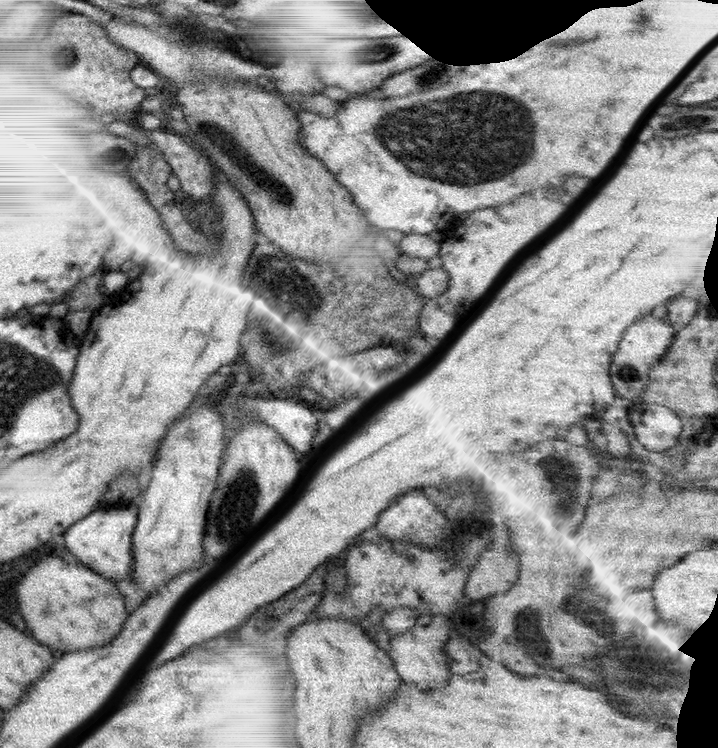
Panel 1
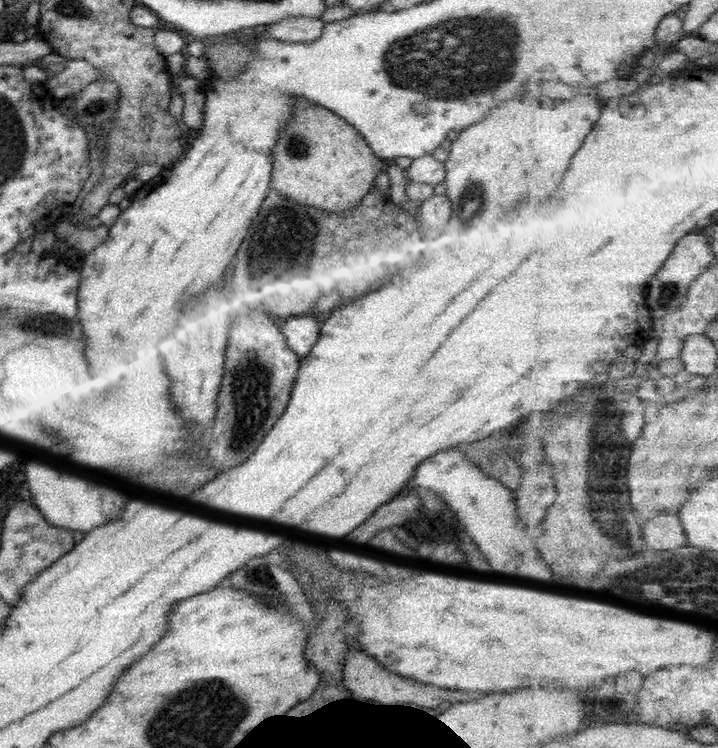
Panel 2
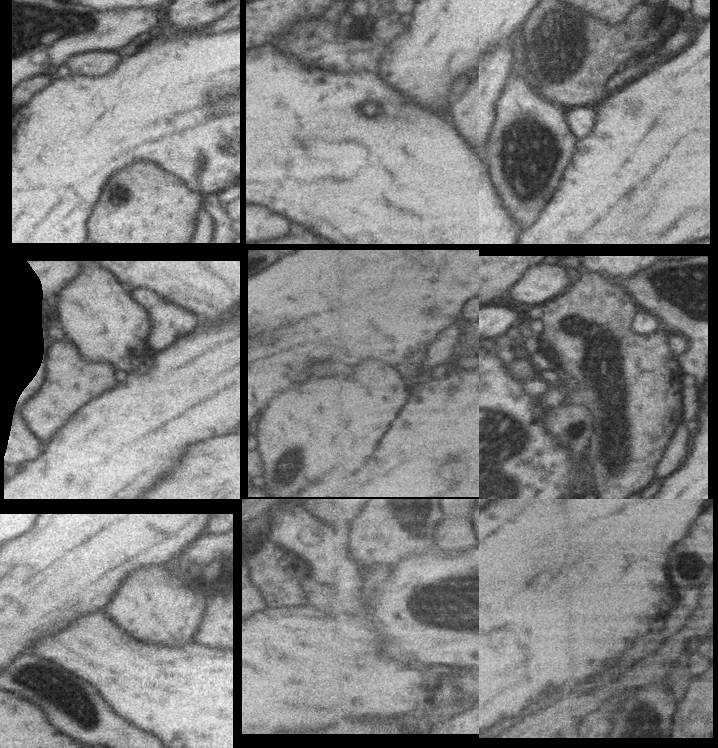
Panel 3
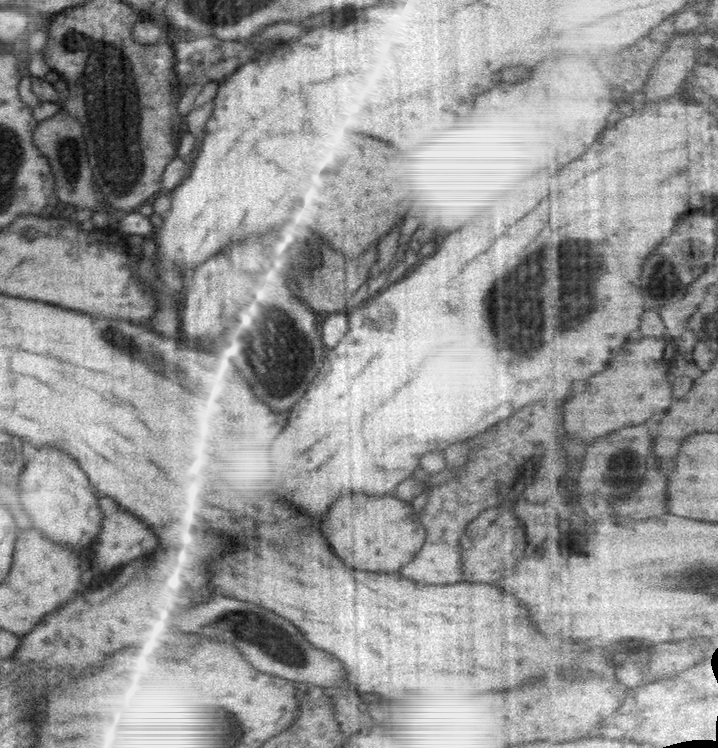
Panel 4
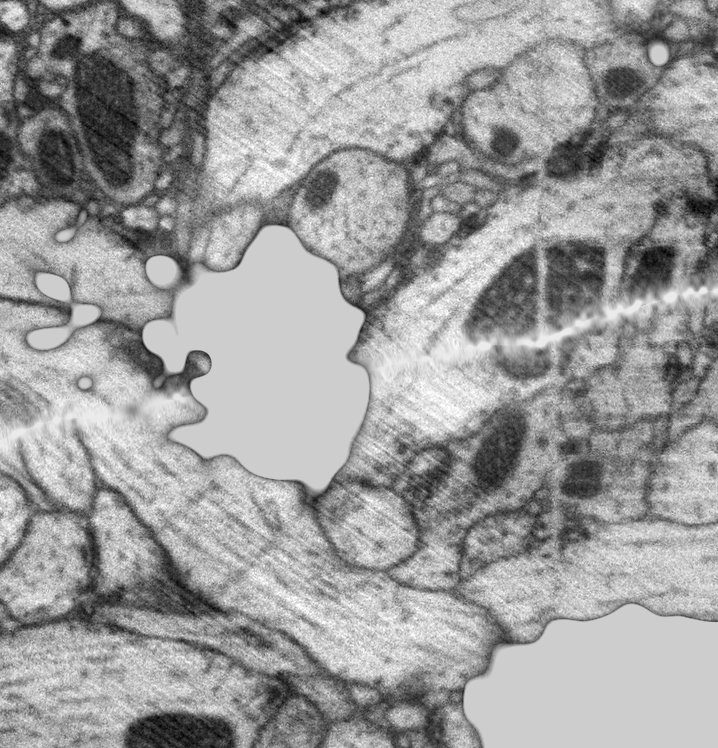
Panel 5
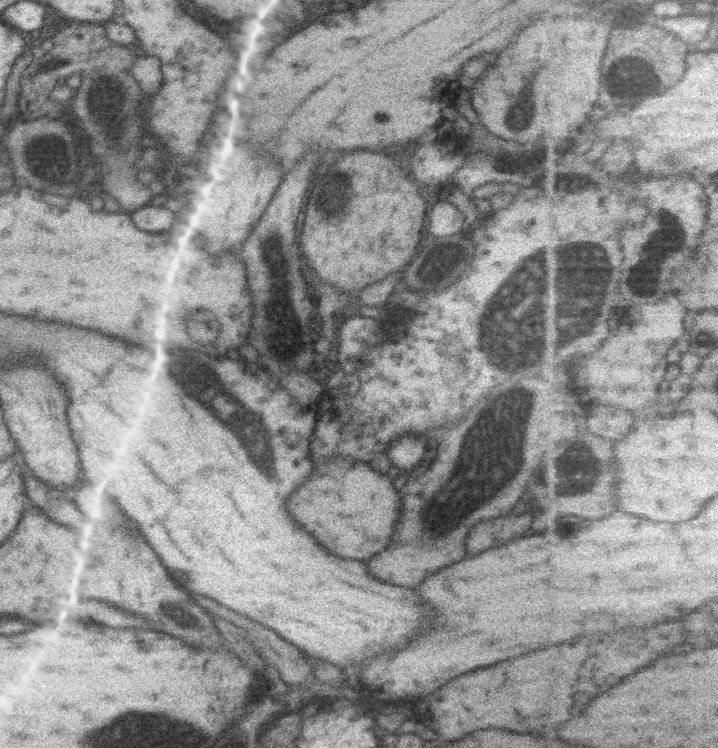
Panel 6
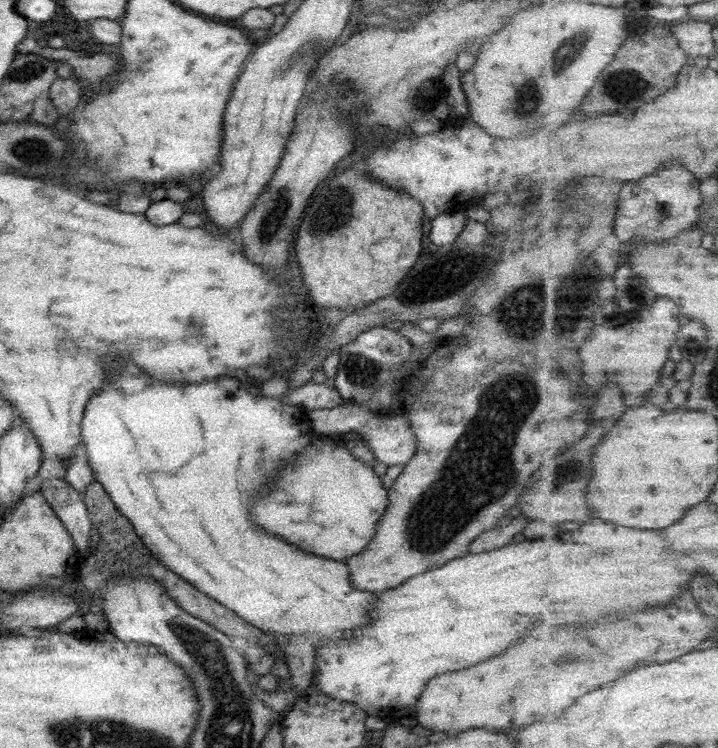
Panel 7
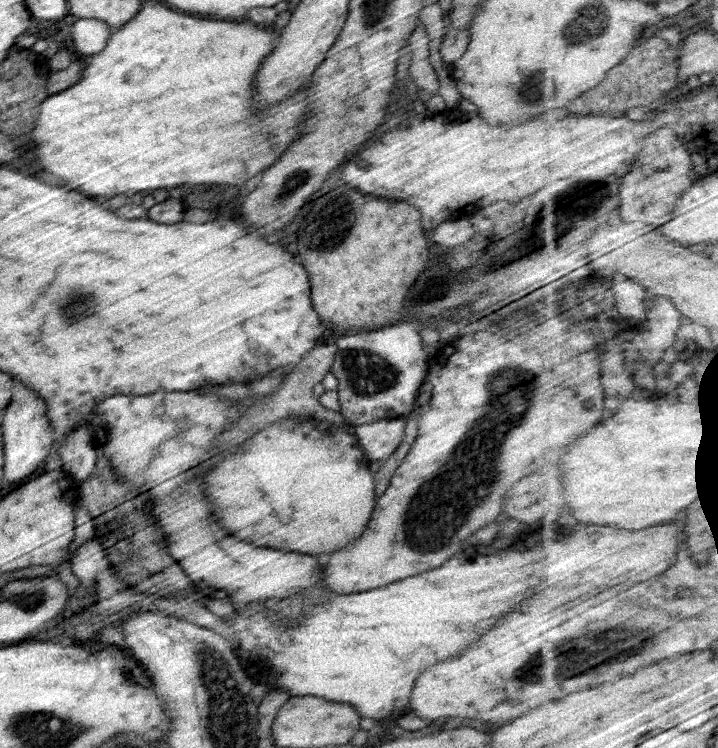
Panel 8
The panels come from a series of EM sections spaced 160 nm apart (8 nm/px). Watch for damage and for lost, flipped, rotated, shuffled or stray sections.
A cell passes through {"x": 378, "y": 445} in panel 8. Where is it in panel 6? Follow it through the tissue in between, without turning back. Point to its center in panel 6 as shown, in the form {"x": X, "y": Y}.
{"x": 407, "y": 452}

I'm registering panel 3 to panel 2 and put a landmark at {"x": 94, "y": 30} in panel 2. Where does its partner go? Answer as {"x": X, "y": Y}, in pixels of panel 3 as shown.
{"x": 599, "y": 342}

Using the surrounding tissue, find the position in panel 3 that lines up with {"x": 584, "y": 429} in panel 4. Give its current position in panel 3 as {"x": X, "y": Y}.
{"x": 603, "y": 710}

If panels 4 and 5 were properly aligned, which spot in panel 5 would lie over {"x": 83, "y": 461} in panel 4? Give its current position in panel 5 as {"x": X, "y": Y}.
{"x": 93, "y": 452}

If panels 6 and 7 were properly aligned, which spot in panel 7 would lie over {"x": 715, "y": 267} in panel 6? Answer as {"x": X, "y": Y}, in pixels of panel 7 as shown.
{"x": 713, "y": 272}

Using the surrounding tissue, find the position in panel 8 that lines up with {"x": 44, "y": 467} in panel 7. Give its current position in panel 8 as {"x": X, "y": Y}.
{"x": 44, "y": 467}

